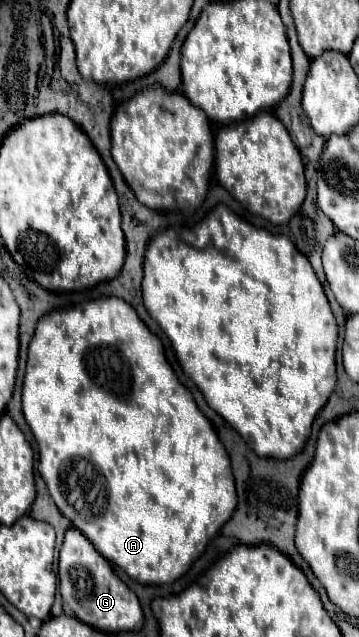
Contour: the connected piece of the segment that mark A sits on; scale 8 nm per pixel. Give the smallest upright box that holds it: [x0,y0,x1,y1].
[22,297,236,585]

